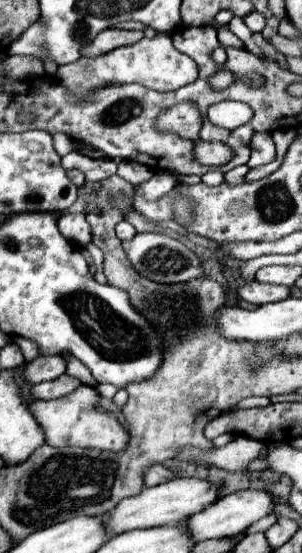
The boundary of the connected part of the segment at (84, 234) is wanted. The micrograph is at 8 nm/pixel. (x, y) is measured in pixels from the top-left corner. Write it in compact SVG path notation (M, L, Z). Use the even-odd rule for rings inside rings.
M62 214L58 218L60 232L74 244L84 246L90 242L90 226L84 214Z

